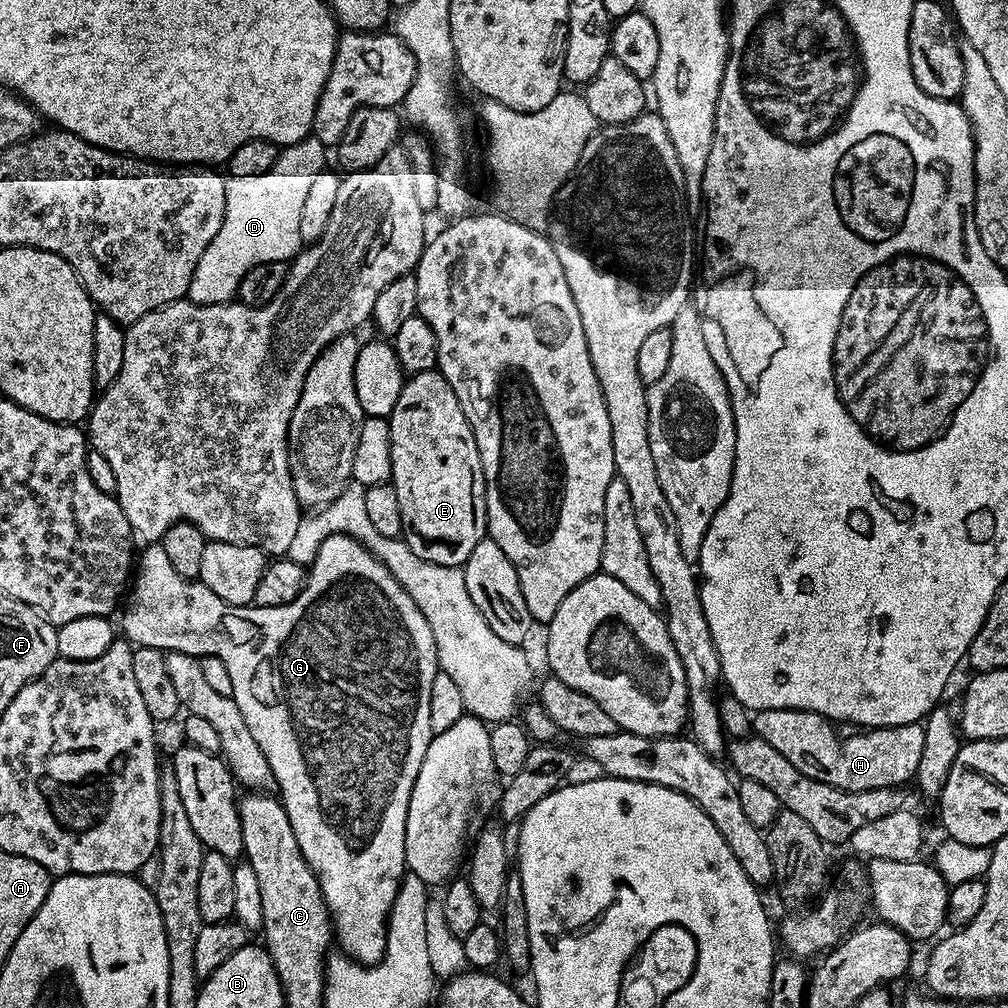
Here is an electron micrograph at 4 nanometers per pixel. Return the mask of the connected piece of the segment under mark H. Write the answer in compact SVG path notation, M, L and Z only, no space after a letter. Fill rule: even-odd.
M762 708L752 716L752 732L770 742L802 774L818 782L857 792L882 786L899 788L915 777L918 758L922 758L923 723L864 730L861 736L848 736L845 740L840 740L831 727L835 728L822 714L801 708Z

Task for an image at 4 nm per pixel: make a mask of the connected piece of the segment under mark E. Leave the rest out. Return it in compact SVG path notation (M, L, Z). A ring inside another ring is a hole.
M438 370L409 375L402 386L402 394L398 394L398 402L394 402L394 410L391 416L387 417L387 422L390 426L390 452L392 458L392 479L390 483L392 489L398 494L398 506L404 523L402 533L404 543L410 546L410 550L414 550L414 554L418 554L418 558L426 558L426 562L434 562L438 566L450 566L451 568L463 566L470 558L474 546L478 546L478 542L485 539L488 531L488 511L486 510L484 471L482 470L482 458L478 454L478 442L474 438L470 422L454 394L454 390Z

